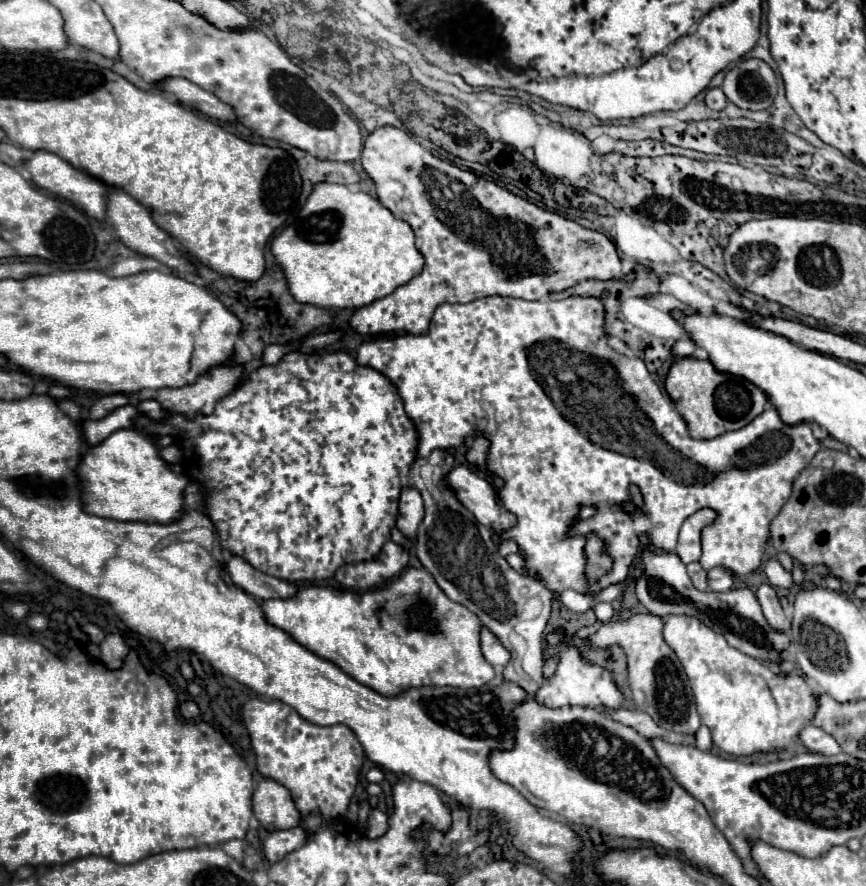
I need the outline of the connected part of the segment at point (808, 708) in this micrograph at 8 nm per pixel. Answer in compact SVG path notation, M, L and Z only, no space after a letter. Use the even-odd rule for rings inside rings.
M666 616L664 618L664 640L680 658L690 686L694 690L696 708L702 722L712 732L714 746L730 756L752 756L760 752L782 752L786 750L800 734L804 724L812 722L816 714L818 692L798 674L774 674L756 658L750 658L736 648L732 648L724 636L716 634L702 622L692 616Z

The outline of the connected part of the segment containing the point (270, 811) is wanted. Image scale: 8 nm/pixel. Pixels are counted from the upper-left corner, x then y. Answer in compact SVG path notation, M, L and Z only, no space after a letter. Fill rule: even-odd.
M270 778L260 780L252 796L252 810L262 828L266 828L268 832L292 828L300 820L290 792L280 782Z

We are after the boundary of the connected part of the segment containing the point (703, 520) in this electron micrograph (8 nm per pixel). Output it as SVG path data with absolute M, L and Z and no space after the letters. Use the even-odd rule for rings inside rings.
M700 508L698 512L694 512L692 516L686 518L676 546L676 554L680 556L684 564L688 565L691 562L699 561L700 530L708 524L714 524L716 516L718 514L712 508Z

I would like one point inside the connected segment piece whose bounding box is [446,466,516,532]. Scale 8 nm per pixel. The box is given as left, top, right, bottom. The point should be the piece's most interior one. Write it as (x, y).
(478, 495)

